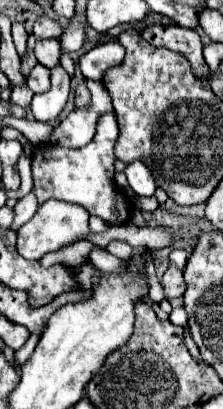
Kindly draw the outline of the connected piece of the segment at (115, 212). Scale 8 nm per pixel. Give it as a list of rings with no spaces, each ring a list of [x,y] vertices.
[[[104,114],[97,124],[94,140],[82,148],[60,148],[54,144],[46,144],[36,150],[32,170],[34,170],[34,194],[38,204],[44,204],[50,198],[66,200],[82,204],[90,214],[102,218],[108,226],[124,224],[130,214],[130,202],[114,184],[114,142],[119,136],[119,128],[114,114]]]

